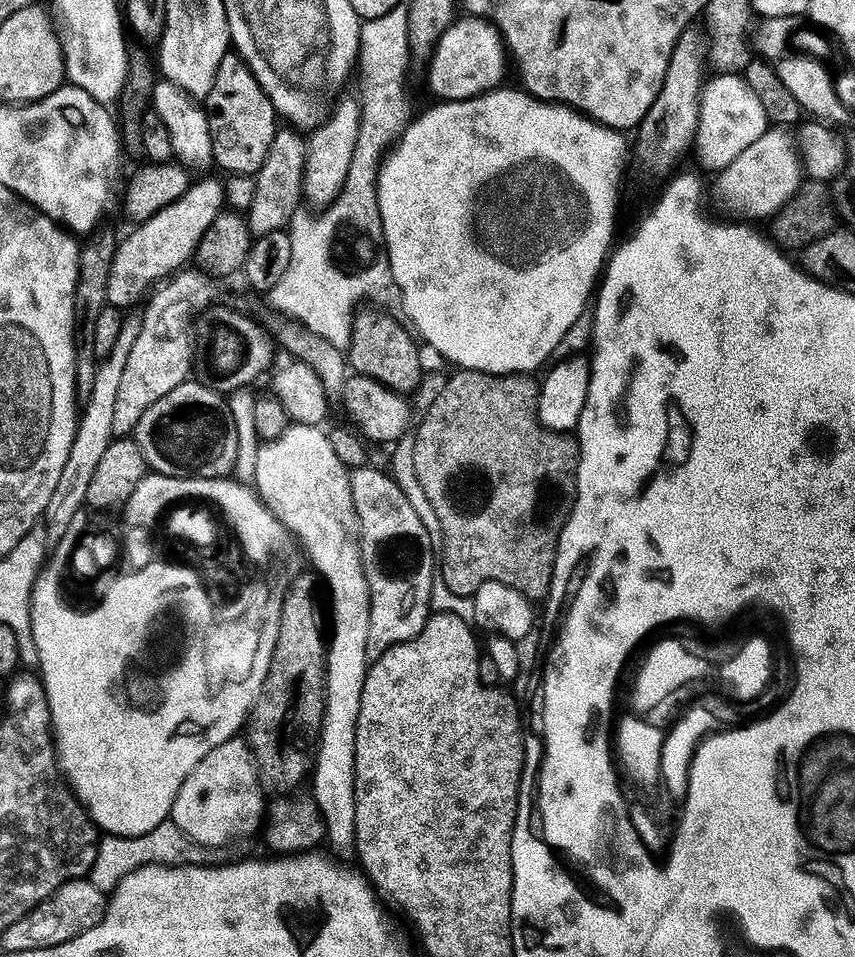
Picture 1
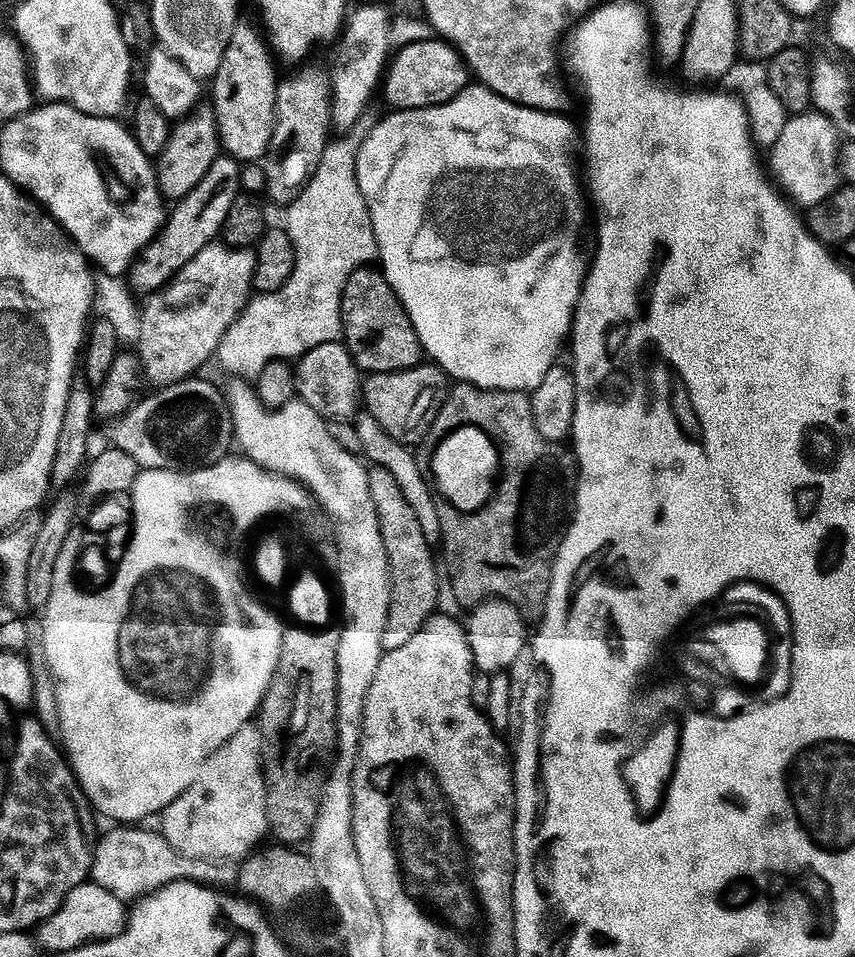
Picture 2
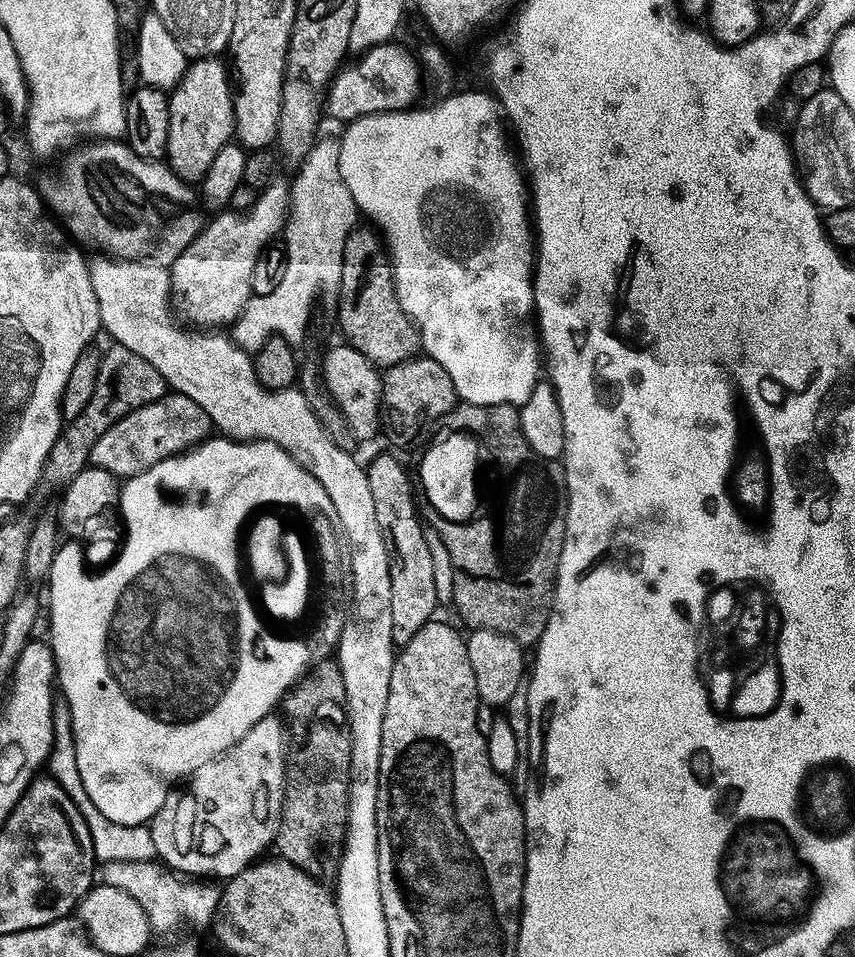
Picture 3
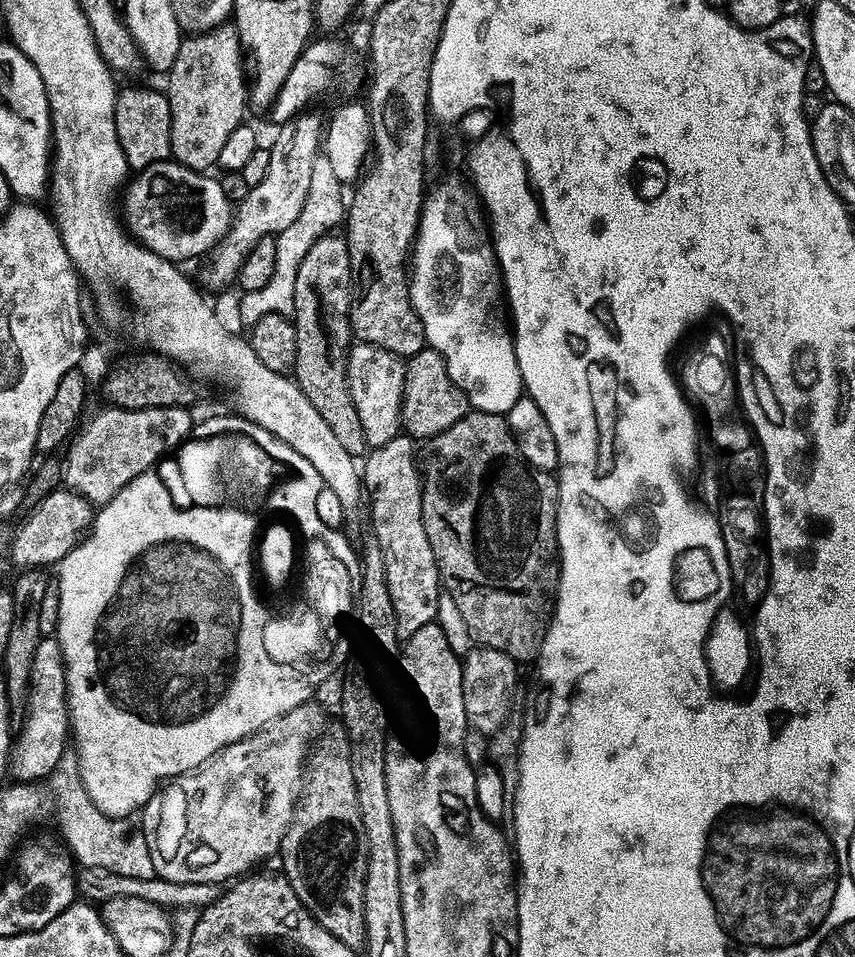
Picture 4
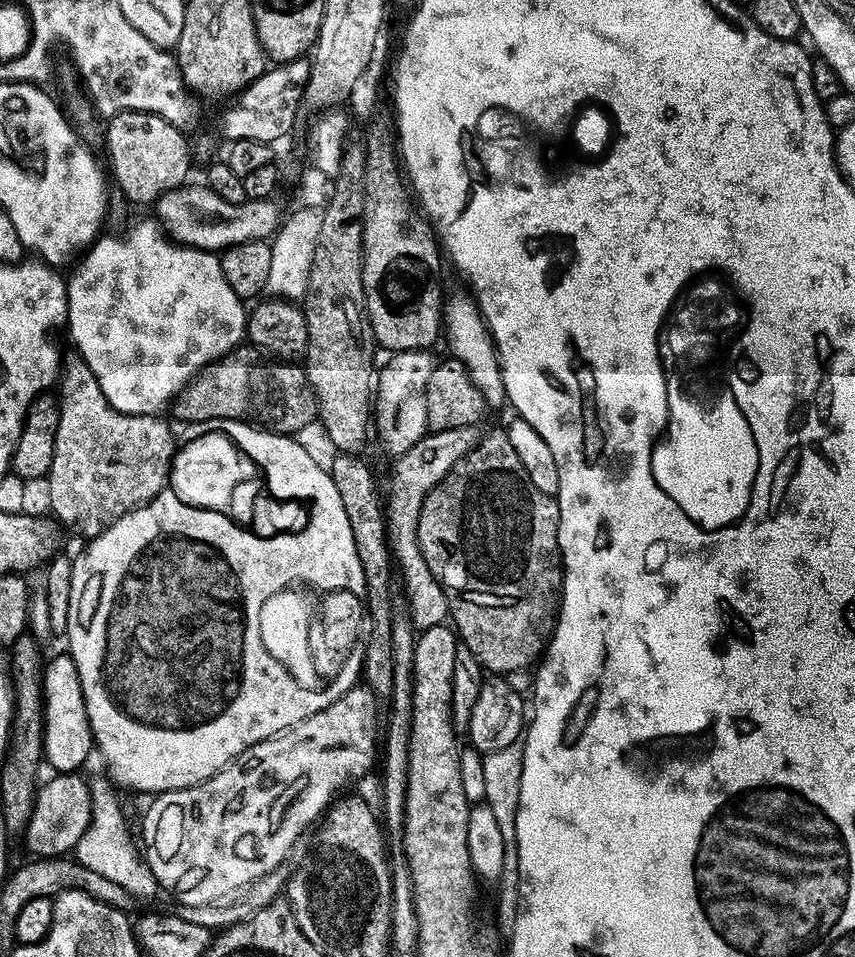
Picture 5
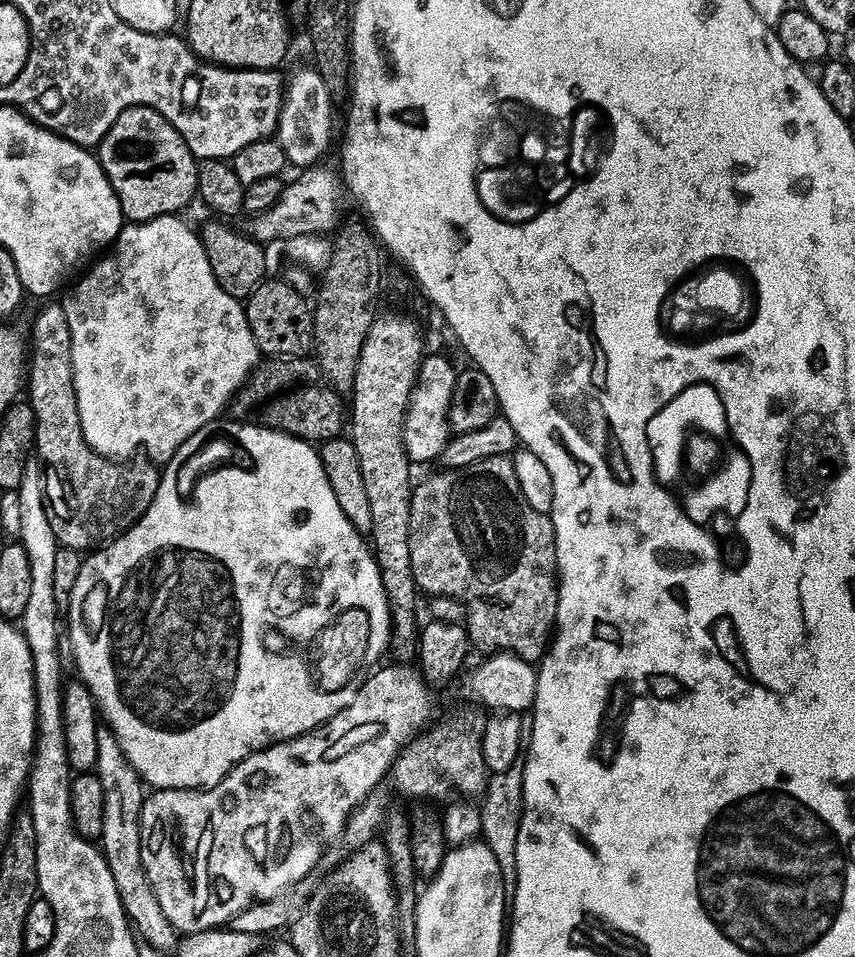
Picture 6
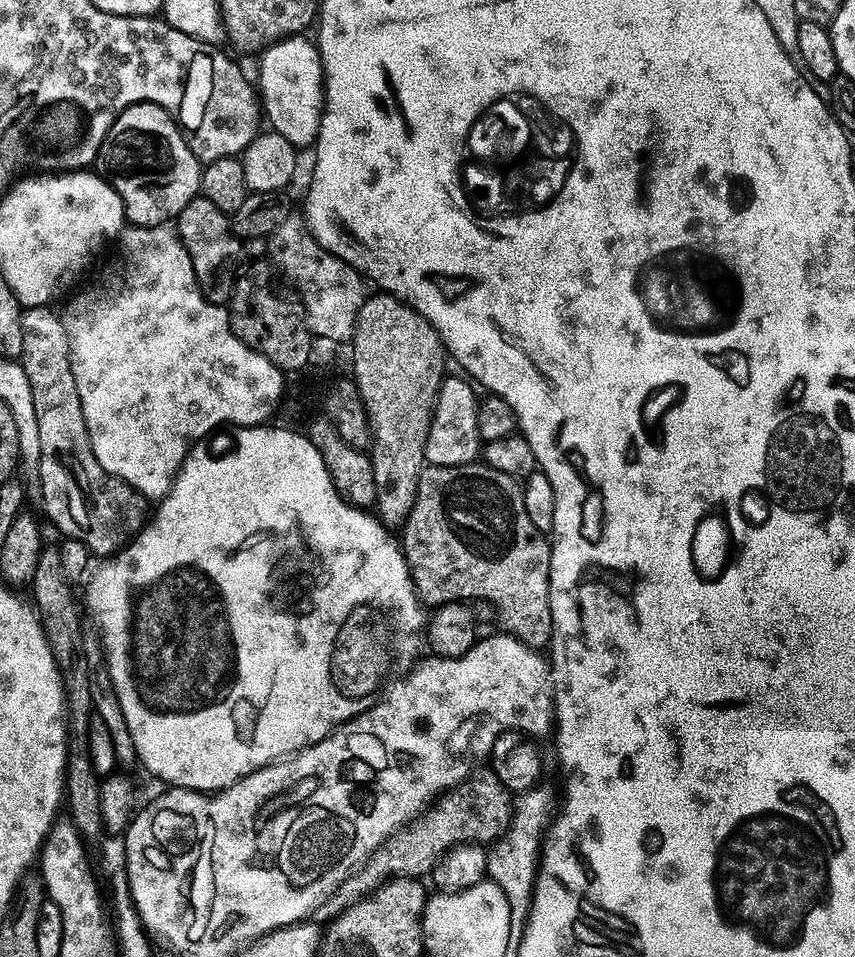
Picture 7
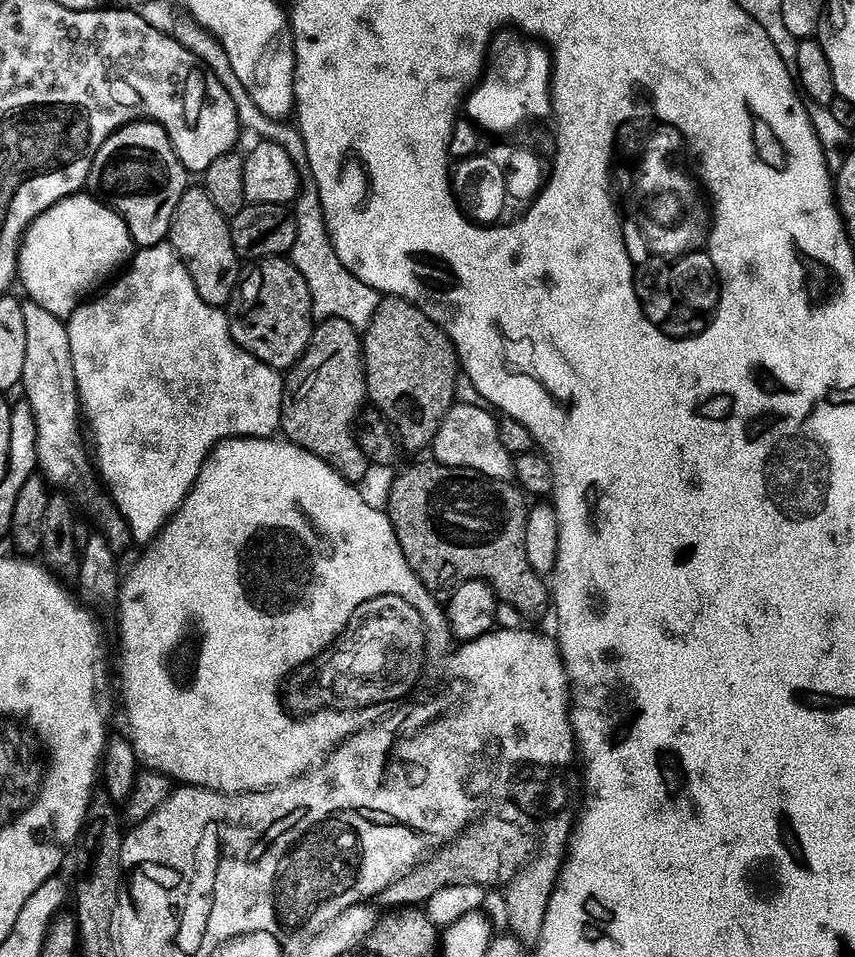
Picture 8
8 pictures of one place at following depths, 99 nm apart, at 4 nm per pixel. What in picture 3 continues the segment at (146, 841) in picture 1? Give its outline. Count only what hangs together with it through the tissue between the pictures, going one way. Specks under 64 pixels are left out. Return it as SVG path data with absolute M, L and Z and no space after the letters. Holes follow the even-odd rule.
M155 859L146 861L110 861L99 869L98 876L103 883L110 886L118 886L118 890L126 890L126 894L130 894L130 898L134 898L134 902L138 902L138 906L142 906L142 910L148 919L149 929L153 933L161 932L164 936L174 935L179 930L180 923L211 925L216 914L216 908L220 905L221 889L212 885L215 883L201 882L196 878L185 878L183 875L169 870L163 863L157 862Z

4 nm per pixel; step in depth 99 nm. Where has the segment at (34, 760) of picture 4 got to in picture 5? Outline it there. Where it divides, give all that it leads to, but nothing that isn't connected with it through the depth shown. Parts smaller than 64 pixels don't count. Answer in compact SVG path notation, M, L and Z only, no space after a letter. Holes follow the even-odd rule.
M67 654L56 656L42 668L44 698L44 760L56 774L76 772L94 752L92 727L86 714L86 702L82 684L78 678L78 666Z

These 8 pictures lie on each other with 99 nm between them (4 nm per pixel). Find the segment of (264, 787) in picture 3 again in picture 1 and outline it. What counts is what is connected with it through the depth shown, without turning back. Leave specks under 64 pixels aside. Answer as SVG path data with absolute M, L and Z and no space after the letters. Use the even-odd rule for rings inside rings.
M233 738L214 746L178 790L172 803L171 823L176 824L189 838L199 844L214 846L231 845L231 840L248 836L259 829L266 812L266 789L256 767L256 757L247 739Z

